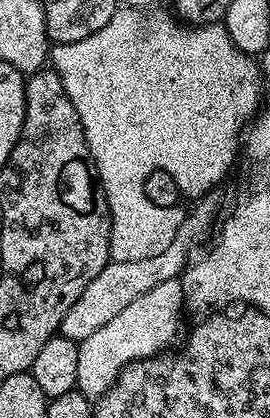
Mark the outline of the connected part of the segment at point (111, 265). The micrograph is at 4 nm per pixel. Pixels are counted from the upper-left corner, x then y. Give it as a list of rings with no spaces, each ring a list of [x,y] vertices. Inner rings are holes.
[[[207,195],[195,204],[198,206],[179,225],[176,225],[172,236],[159,248],[156,255],[135,261],[111,259],[104,267],[104,271],[100,271],[100,275],[96,275],[96,279],[92,279],[92,283],[88,283],[88,287],[80,291],[80,299],[76,299],[72,307],[68,307],[68,313],[62,320],[61,336],[76,342],[84,341],[99,331],[104,324],[111,322],[137,296],[152,290],[152,287],[159,286],[164,280],[181,278],[195,254],[211,240],[212,230],[216,225],[214,212],[218,209],[217,203],[212,198],[213,196]]]

